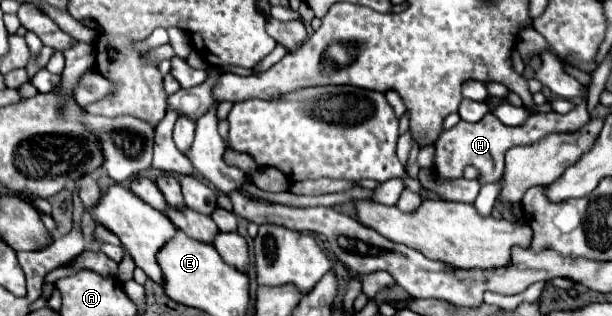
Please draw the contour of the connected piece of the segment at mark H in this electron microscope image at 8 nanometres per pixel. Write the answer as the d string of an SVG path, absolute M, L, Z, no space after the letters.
M580 102L574 106L568 114L556 114L556 112L546 112L546 114L532 114L524 124L510 128L502 124L494 114L486 114L480 122L464 122L460 120L454 128L444 130L434 144L436 154L434 154L434 172L440 176L440 180L458 180L464 176L466 166L476 166L480 170L480 182L496 182L502 178L504 170L504 154L518 144L534 144L536 140L542 140L544 136L552 132L574 132L576 128L582 128L590 120L590 114L586 110L586 102Z

